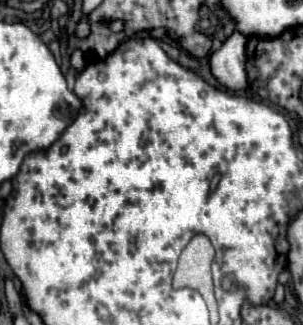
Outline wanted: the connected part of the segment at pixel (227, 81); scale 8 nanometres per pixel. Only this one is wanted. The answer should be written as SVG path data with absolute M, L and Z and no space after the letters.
M233 33L221 49L211 55L211 73L213 77L227 87L229 91L239 91L247 87L247 73L245 73L245 45L247 39L241 33Z

